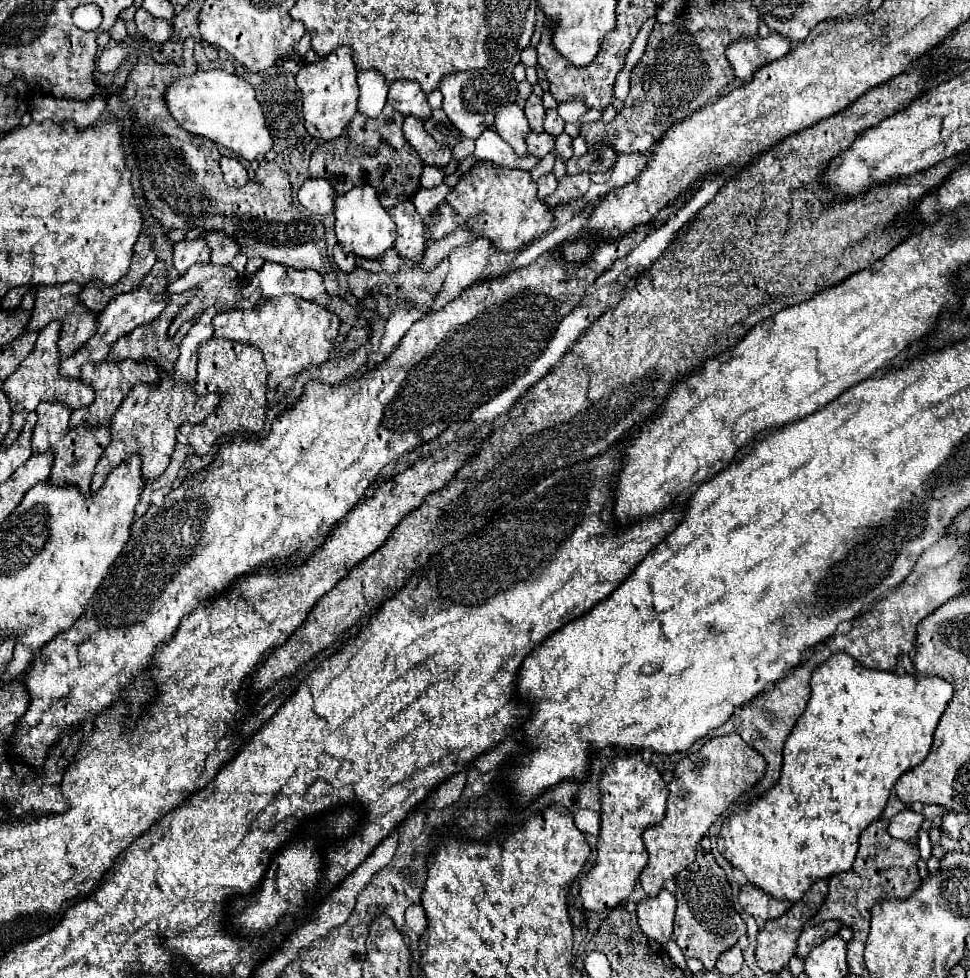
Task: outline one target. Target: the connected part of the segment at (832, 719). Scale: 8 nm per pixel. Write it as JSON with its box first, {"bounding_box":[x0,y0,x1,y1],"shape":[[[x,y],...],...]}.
{"bounding_box":[717,653,953,901],"shape":[[[835,653],[831,655],[811,677],[811,699],[803,711],[803,715],[797,719],[791,735],[785,741],[783,747],[783,769],[781,769],[781,777],[775,783],[773,789],[769,789],[769,793],[761,795],[761,799],[753,801],[749,807],[741,807],[739,811],[735,811],[721,827],[719,831],[719,841],[717,841],[717,849],[723,853],[723,857],[735,867],[741,869],[745,873],[745,877],[749,879],[751,885],[757,885],[759,889],[765,889],[765,893],[769,893],[771,897],[777,897],[779,901],[801,901],[803,893],[809,889],[809,885],[813,885],[813,881],[817,879],[827,879],[831,875],[849,871],[853,861],[855,861],[855,853],[859,847],[859,835],[861,831],[873,823],[877,817],[881,817],[891,787],[895,785],[895,781],[909,769],[913,769],[915,765],[919,765],[931,749],[931,741],[933,741],[933,731],[949,703],[949,699],[953,697],[953,687],[939,679],[939,677],[925,677],[925,675],[909,675],[909,673],[893,673],[893,671],[875,671],[875,669],[865,669],[863,665],[859,665],[857,661],[853,661],[849,655],[845,653]]]}

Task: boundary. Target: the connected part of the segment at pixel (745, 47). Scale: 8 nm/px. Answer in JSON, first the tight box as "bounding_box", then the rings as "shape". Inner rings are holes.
{"bounding_box":[727,33,791,83],"shape":[[[771,33],[769,37],[753,37],[753,39],[739,39],[727,49],[727,59],[743,83],[753,79],[755,71],[775,59],[781,59],[791,49],[791,41],[781,37],[779,33]]]}

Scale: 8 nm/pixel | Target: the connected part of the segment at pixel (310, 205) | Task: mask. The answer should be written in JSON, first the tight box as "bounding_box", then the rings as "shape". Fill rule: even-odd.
{"bounding_box":[297,177,337,215],"shape":[[[309,177],[301,185],[297,197],[299,197],[299,203],[303,207],[307,207],[309,211],[319,213],[319,215],[327,215],[333,211],[333,201],[335,201],[337,193],[335,193],[333,185],[329,185],[329,181]]]}

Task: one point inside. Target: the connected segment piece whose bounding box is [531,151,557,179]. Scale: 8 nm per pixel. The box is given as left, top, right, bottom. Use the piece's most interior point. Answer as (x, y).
(546, 165)

